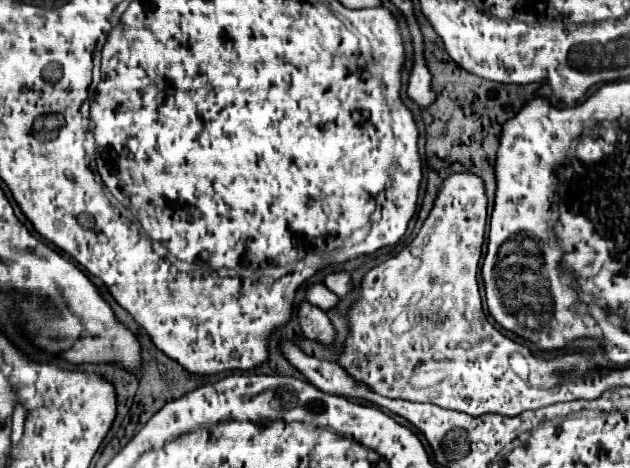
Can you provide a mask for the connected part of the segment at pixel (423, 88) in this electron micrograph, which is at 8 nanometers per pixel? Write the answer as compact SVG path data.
M421 51L415 53L415 67L411 71L411 77L409 77L409 97L419 103L421 107L431 107L437 99L433 87L431 87L431 71L427 67L427 61L423 57Z

